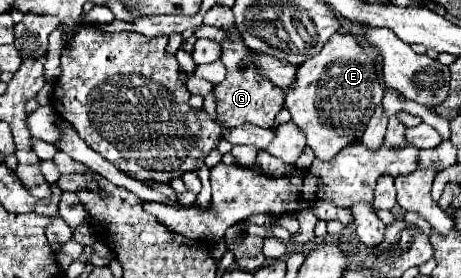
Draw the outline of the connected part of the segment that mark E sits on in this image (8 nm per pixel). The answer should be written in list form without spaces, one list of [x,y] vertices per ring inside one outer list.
[[[336,33],[316,57],[298,67],[296,85],[284,91],[284,105],[292,113],[292,121],[306,133],[314,155],[328,161],[348,147],[356,135],[362,135],[366,119],[382,97],[384,85],[380,85],[376,61],[352,33]]]

